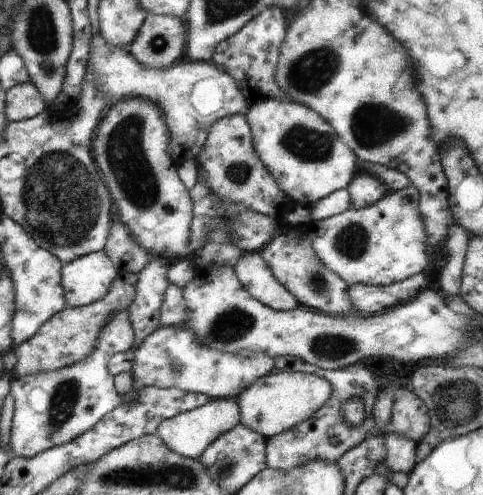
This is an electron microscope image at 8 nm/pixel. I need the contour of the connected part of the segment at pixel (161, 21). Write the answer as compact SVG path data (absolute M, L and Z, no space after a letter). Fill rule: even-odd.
M148 13L130 52L144 66L163 69L182 56L186 30L180 17Z

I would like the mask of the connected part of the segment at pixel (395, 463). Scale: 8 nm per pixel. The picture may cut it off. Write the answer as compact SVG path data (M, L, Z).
M388 432L383 434L387 455L386 467L394 473L410 473L415 468L416 443L411 439L402 439L400 435Z

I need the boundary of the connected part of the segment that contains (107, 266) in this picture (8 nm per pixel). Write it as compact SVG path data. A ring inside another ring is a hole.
M103 250L63 265L62 285L67 307L83 307L100 300L118 273Z

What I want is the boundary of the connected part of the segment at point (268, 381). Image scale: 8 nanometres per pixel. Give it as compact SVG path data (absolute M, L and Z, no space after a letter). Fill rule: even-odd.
M274 370L257 379L236 399L242 411L241 423L260 433L267 440L308 421L326 404L330 396L331 385L322 377L296 371Z

